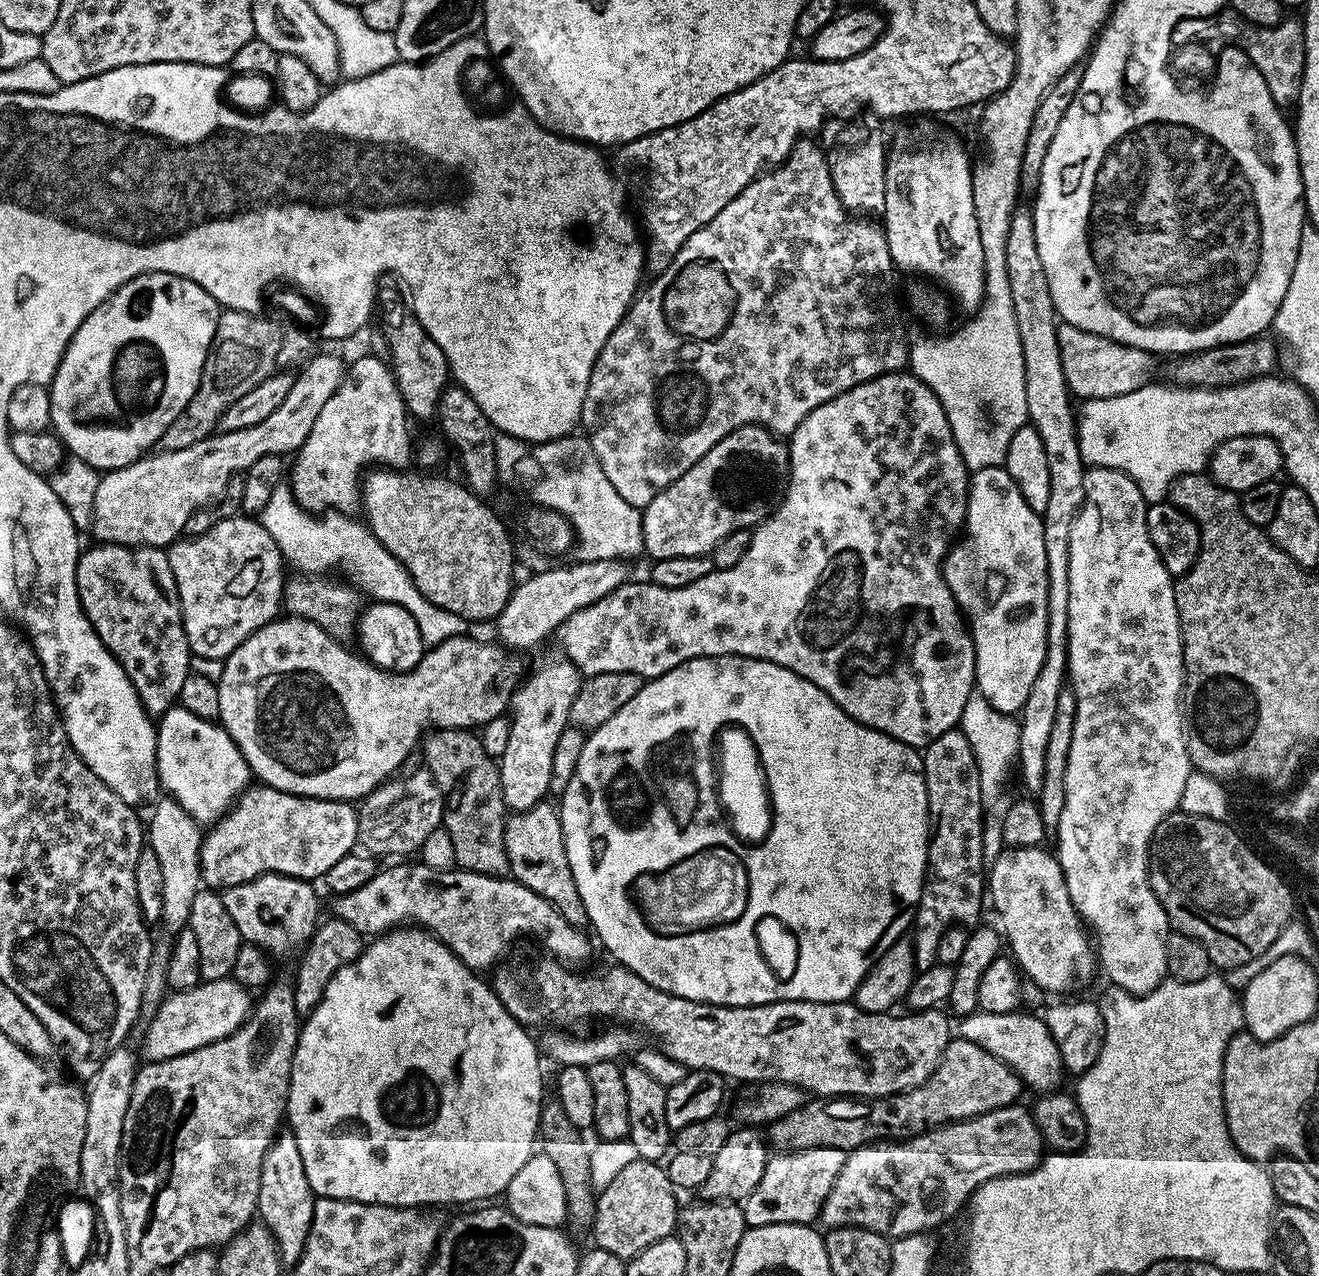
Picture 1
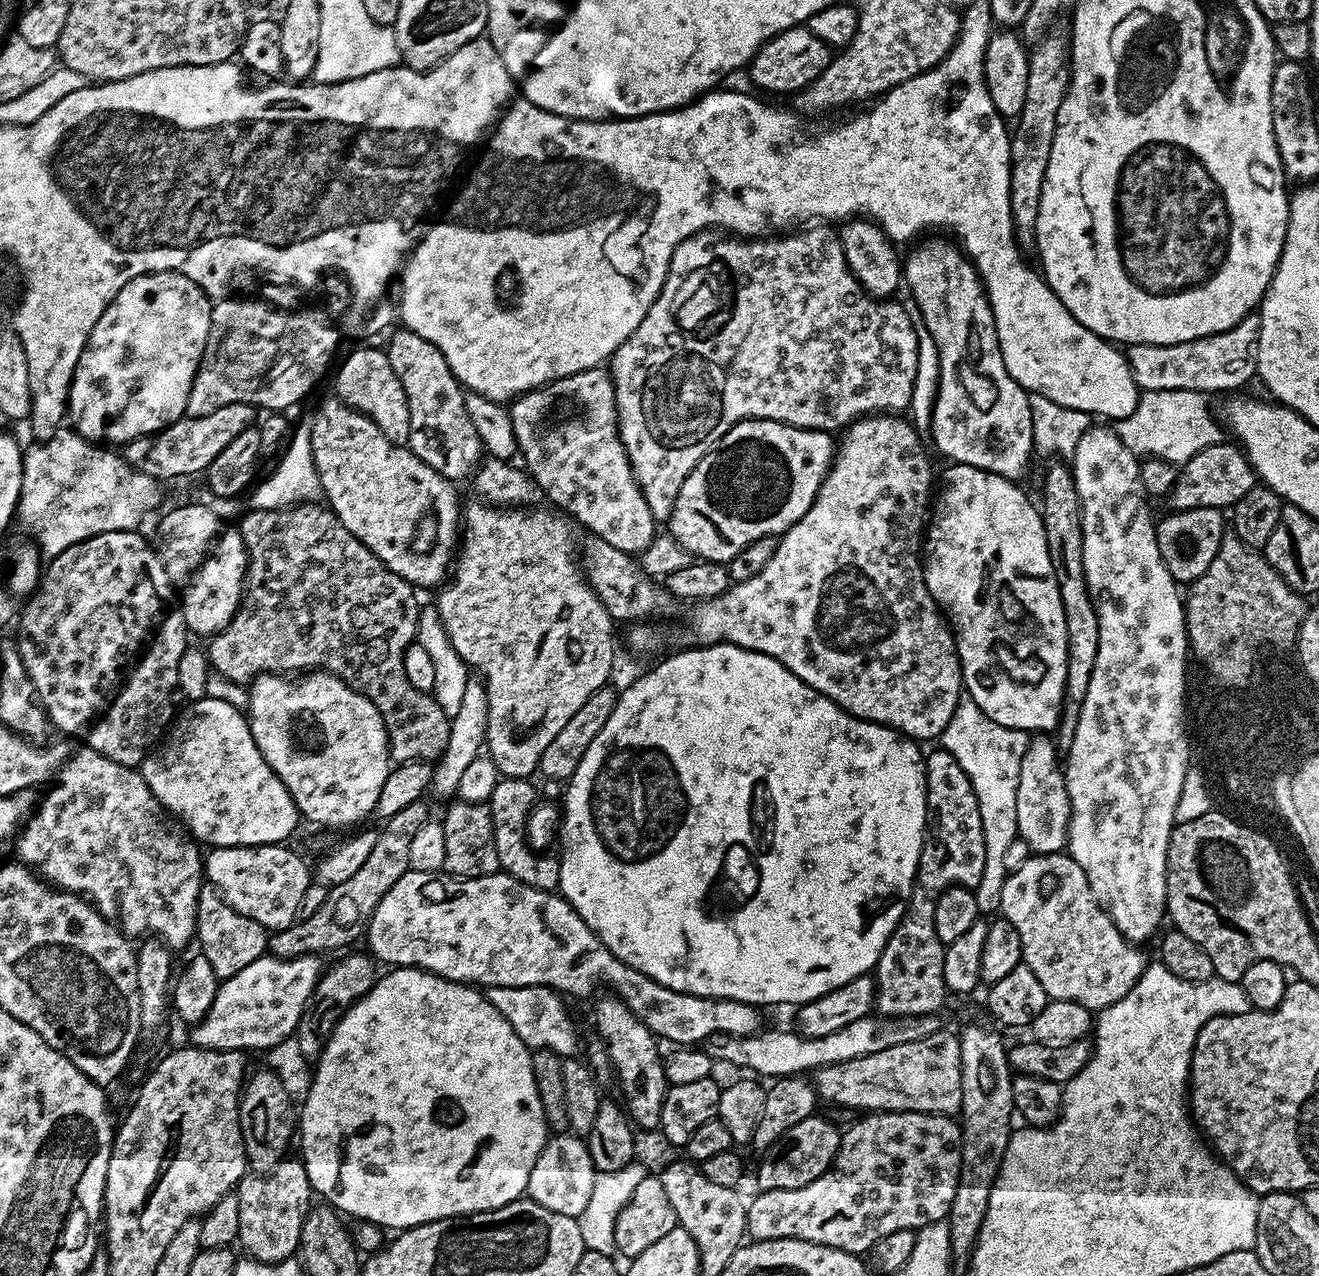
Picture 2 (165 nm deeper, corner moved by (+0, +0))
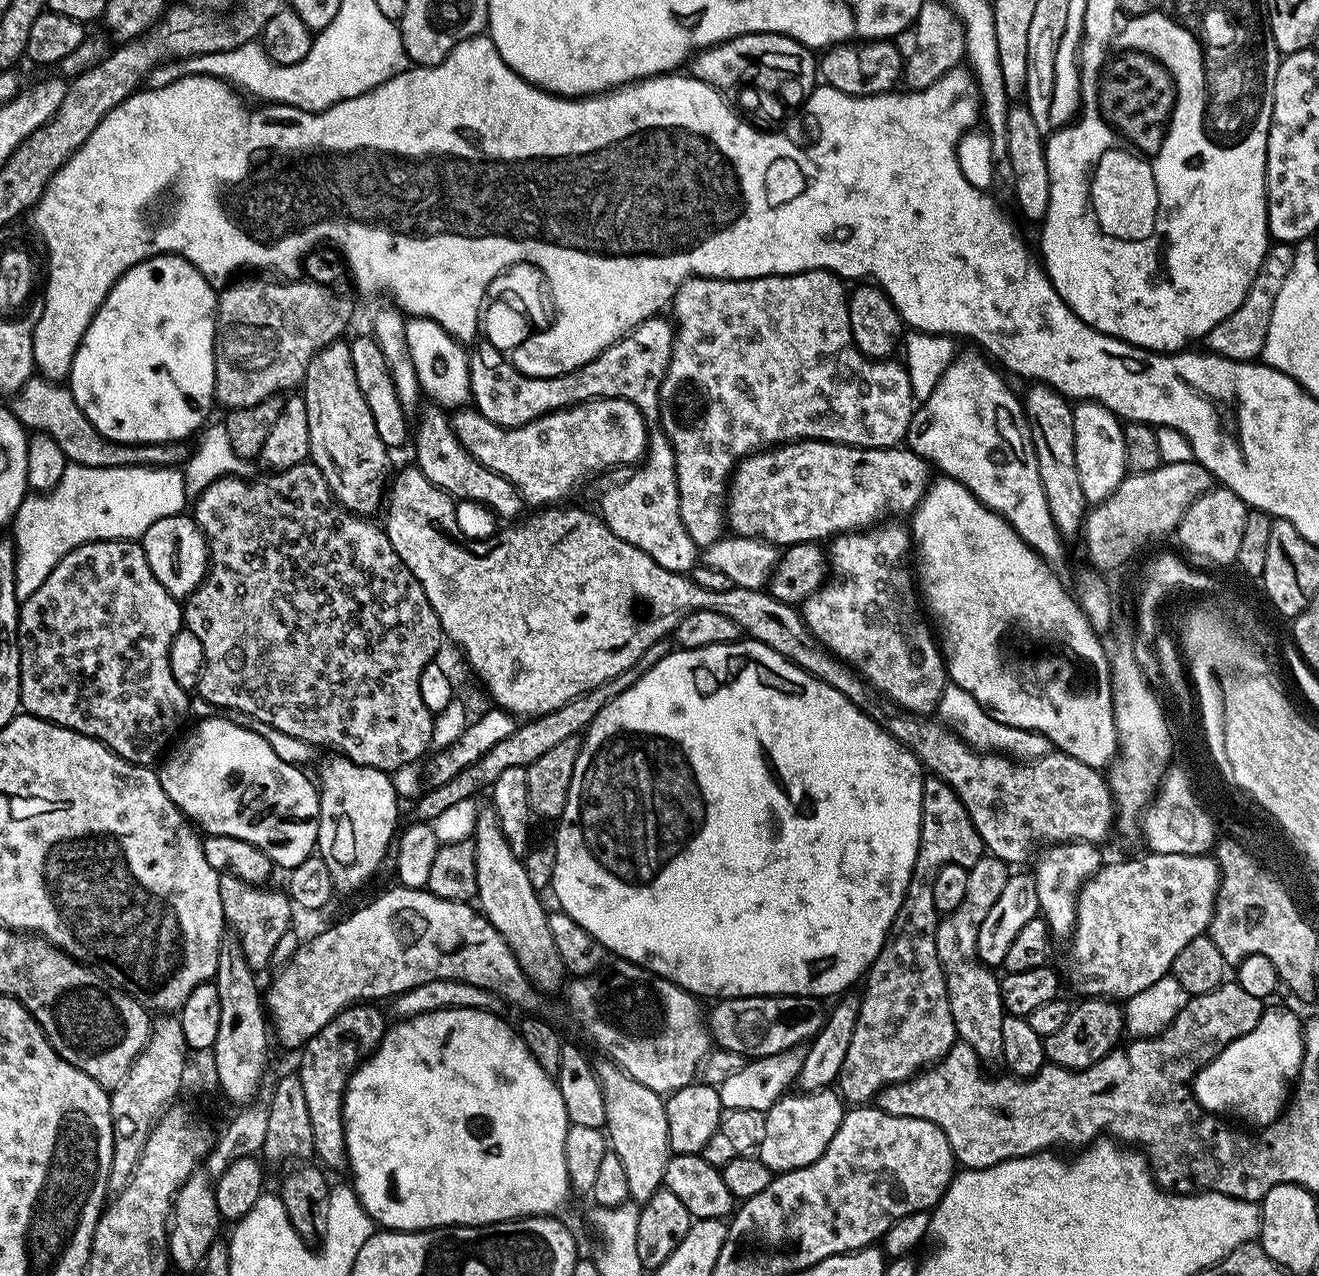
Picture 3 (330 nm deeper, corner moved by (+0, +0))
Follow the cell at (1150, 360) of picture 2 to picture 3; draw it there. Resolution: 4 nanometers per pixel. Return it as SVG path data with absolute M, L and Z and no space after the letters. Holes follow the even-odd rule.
M1279 242L1269 247L1242 306L1238 306L1234 314L1222 318L1222 322L1218 322L1218 326L1214 326L1214 330L1210 330L1204 337L1202 344L1207 351L1231 360L1251 361L1255 361L1263 353L1266 334L1270 330L1270 314L1274 310L1274 298L1278 298L1278 290L1282 288L1282 278L1288 273L1294 260L1292 250L1293 245Z

